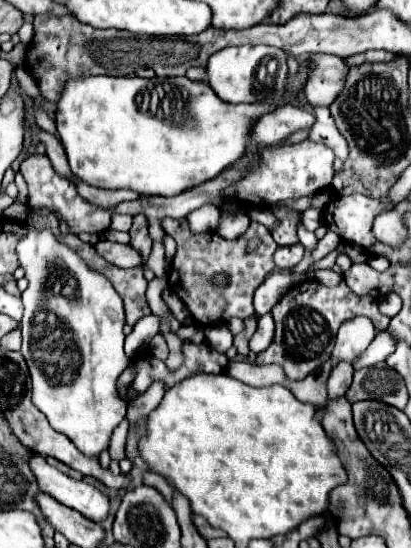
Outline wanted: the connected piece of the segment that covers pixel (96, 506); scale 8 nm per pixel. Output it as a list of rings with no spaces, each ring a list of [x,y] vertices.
[[[31,453],[29,467],[37,479],[37,485],[43,493],[51,495],[65,507],[79,511],[83,517],[91,521],[103,521],[109,513],[109,499],[85,481],[75,481],[61,473],[57,467],[49,465],[45,457]]]

